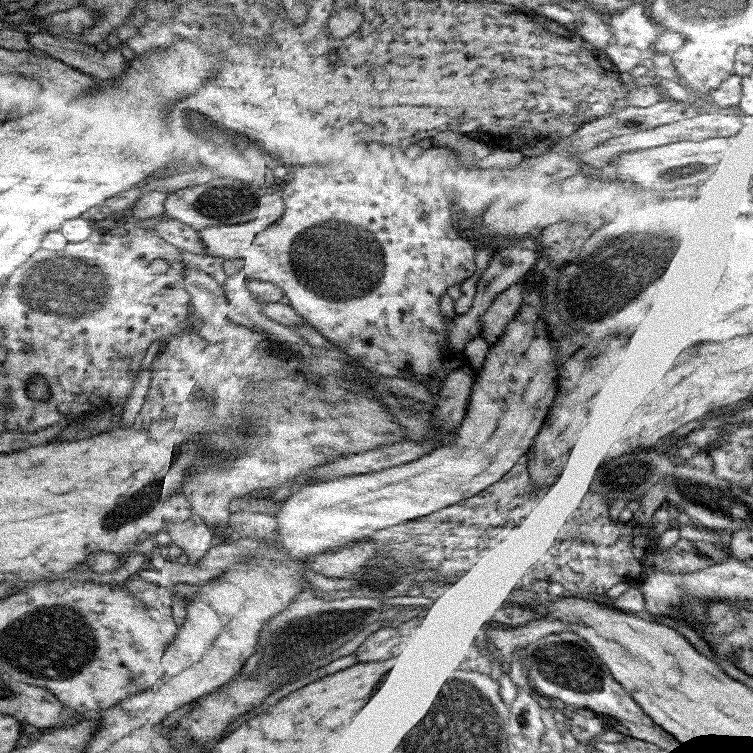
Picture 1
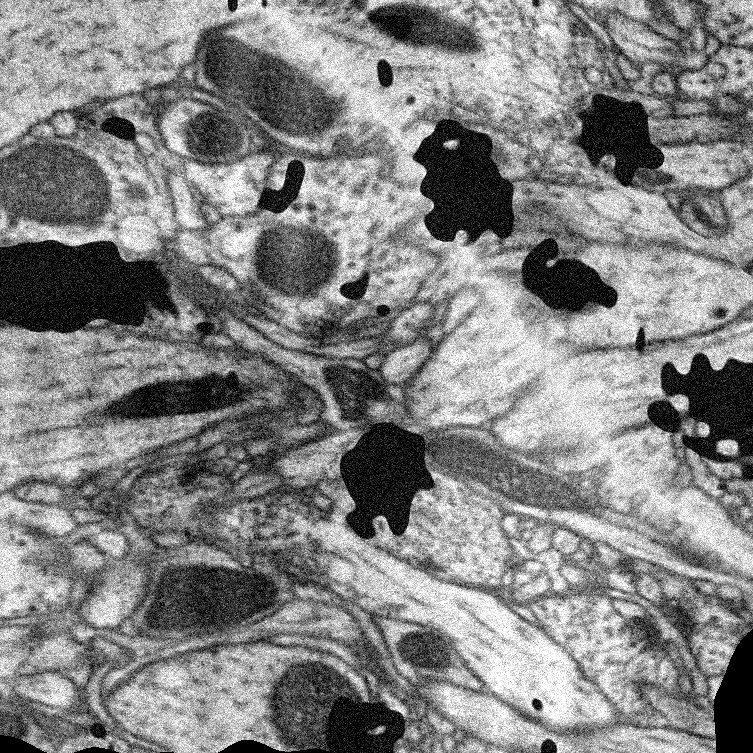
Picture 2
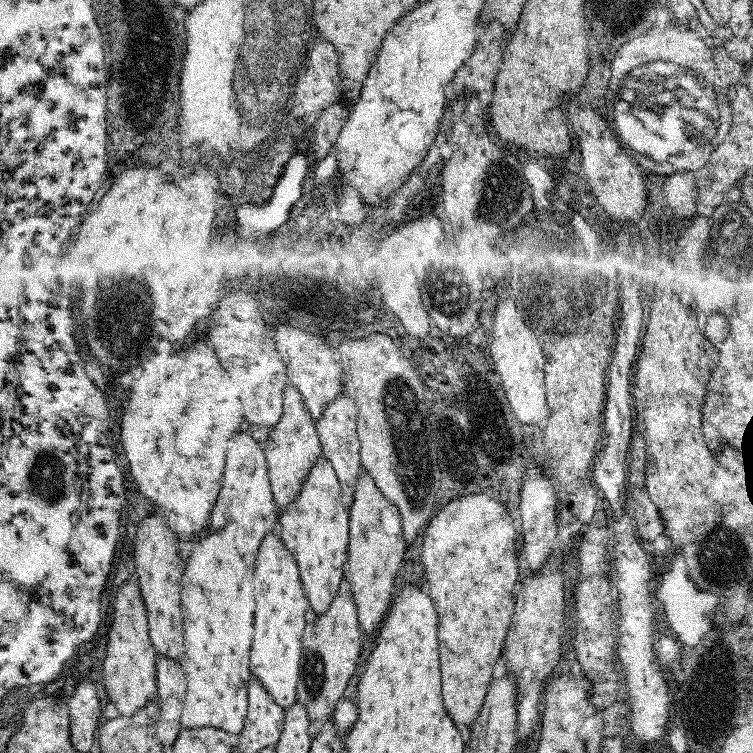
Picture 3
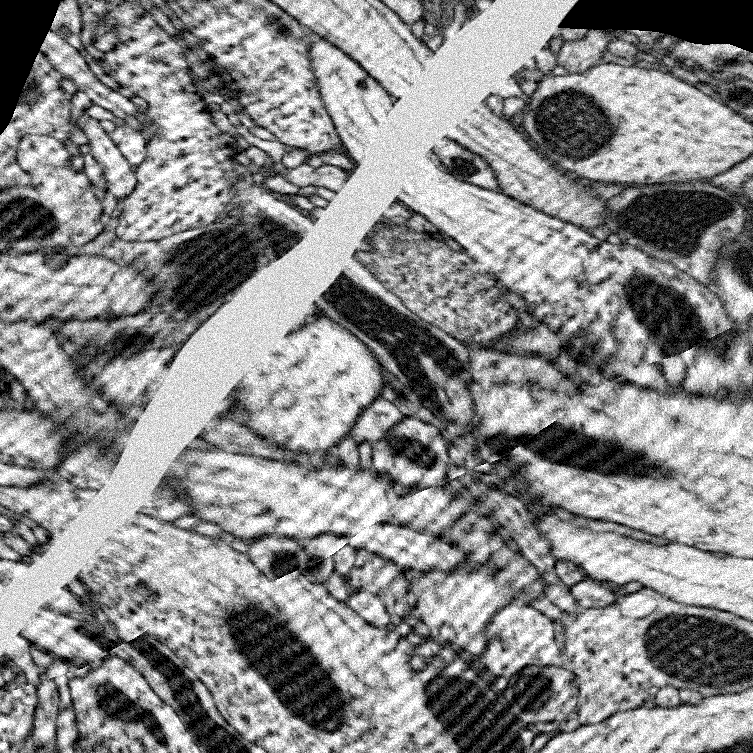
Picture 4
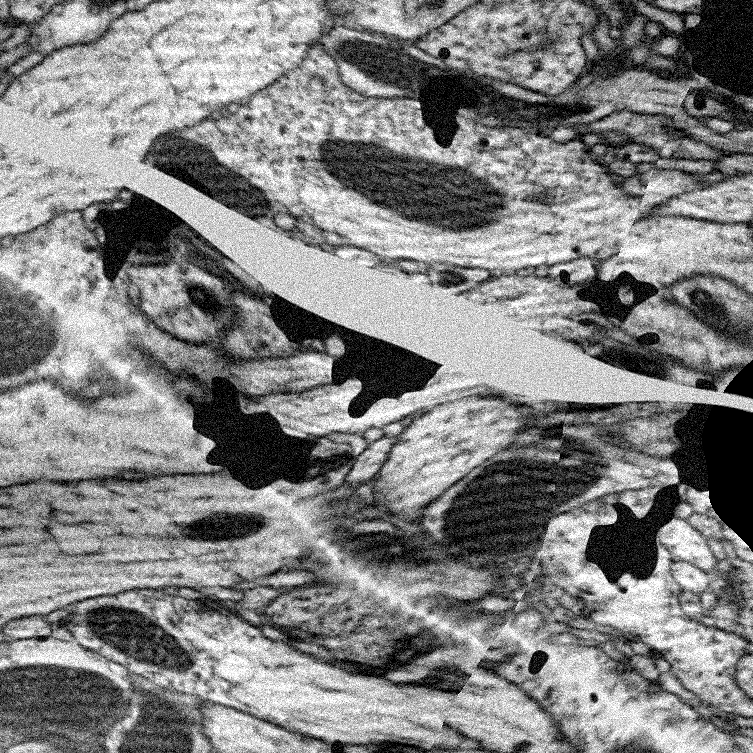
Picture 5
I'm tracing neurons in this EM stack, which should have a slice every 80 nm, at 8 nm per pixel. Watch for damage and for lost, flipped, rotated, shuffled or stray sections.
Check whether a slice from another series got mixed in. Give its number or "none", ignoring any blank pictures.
3

